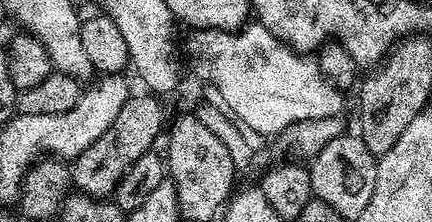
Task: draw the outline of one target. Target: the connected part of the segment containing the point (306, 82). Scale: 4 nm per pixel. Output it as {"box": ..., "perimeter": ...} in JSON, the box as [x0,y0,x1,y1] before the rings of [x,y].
{"box":[181,22,344,138],"perimeter":[[[248,22],[234,32],[196,28],[186,34],[187,41],[181,44],[186,67],[225,97],[227,112],[235,115],[240,125],[253,126],[265,138],[278,137],[297,122],[342,113],[344,93],[323,77],[318,63],[282,44],[263,24]]]}

